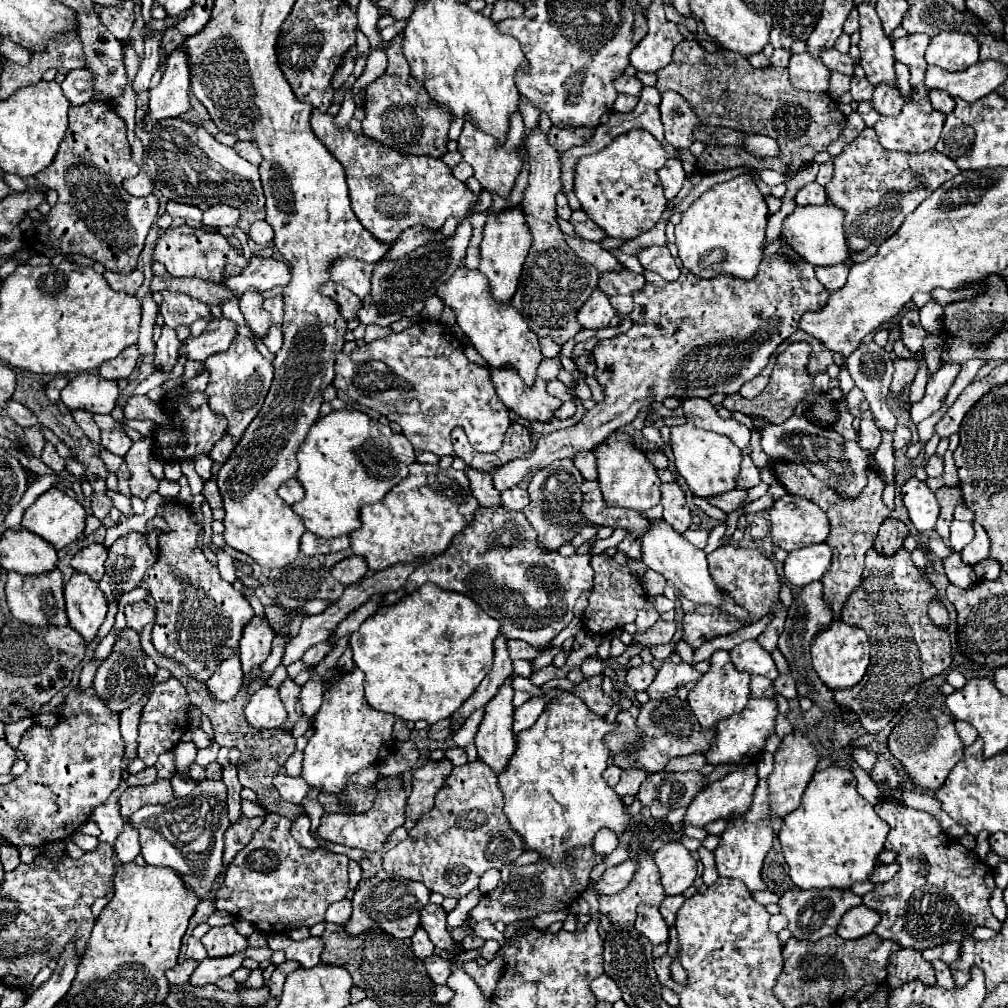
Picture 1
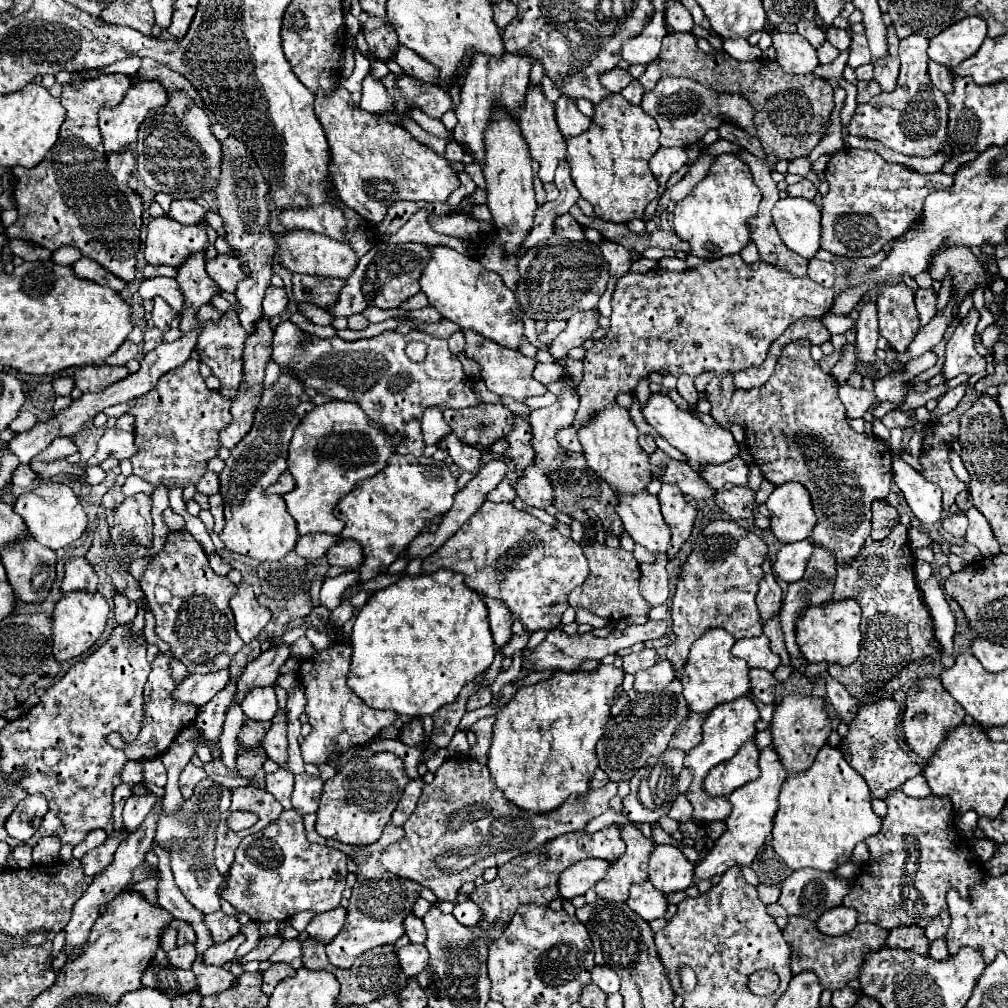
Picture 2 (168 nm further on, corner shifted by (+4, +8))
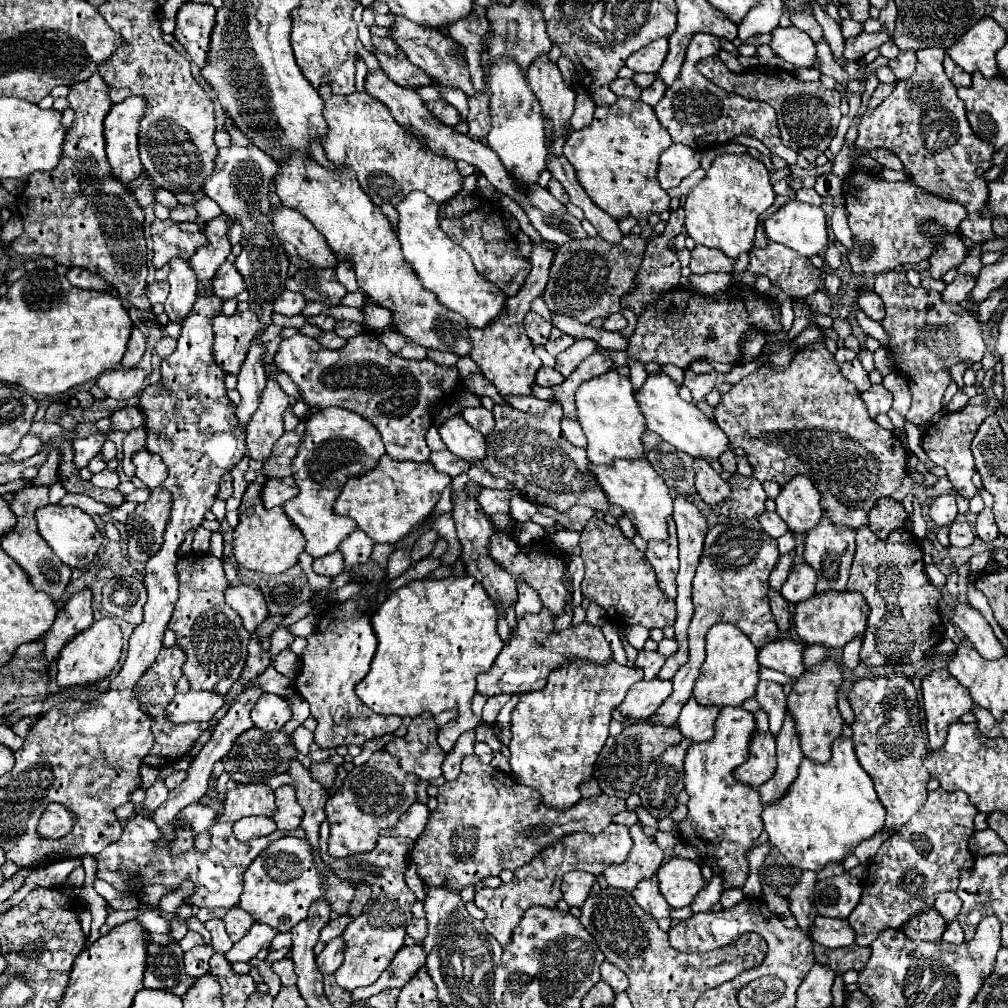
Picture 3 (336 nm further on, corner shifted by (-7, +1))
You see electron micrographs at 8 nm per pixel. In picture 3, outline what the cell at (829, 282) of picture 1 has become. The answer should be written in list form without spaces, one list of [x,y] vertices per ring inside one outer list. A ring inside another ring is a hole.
[[[828,271],[828,273],[824,275],[824,289],[826,289],[828,295],[836,295],[836,293],[840,291],[840,277],[838,277],[836,273]]]

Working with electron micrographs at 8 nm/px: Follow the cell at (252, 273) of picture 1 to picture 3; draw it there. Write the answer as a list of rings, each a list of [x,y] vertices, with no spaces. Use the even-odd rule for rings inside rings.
[[[226,261],[226,263],[216,271],[216,275],[214,275],[214,279],[212,279],[212,293],[214,293],[218,299],[226,301],[226,299],[236,297],[236,295],[242,293],[242,291],[244,291],[244,279],[242,279],[242,275],[238,273],[238,269],[236,269],[232,263]]]

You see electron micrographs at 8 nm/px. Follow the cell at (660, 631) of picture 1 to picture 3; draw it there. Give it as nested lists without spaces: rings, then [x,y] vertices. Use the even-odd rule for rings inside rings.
[[[542,607],[542,611],[536,615],[524,615],[522,619],[516,619],[516,629],[510,631],[508,643],[504,643],[500,655],[494,661],[494,667],[488,673],[480,673],[476,677],[476,689],[486,697],[500,693],[522,695],[540,691],[546,685],[548,673],[572,659],[590,659],[596,663],[606,663],[606,659],[612,659],[612,649],[602,635],[602,627],[582,621],[580,625],[570,625],[568,629],[556,631],[552,611]]]

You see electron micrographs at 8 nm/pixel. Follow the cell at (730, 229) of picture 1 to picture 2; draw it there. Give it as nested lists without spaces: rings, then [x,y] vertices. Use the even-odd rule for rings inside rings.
[[[719,154],[709,174],[695,190],[675,204],[673,230],[689,244],[691,254],[699,258],[721,258],[739,254],[751,240],[749,220],[757,214],[761,192],[755,186],[745,162],[733,154]]]

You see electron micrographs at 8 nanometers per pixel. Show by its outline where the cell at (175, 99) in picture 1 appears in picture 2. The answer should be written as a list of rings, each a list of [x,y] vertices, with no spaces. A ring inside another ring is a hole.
[[[143,80],[143,82],[129,88],[129,92],[125,94],[125,98],[119,106],[103,108],[103,112],[99,114],[99,128],[101,128],[103,146],[107,148],[107,152],[119,152],[121,148],[135,142],[139,126],[145,120],[147,112],[151,108],[159,108],[159,106],[165,106],[165,104],[167,104],[167,90],[163,88],[163,84],[159,80]]]

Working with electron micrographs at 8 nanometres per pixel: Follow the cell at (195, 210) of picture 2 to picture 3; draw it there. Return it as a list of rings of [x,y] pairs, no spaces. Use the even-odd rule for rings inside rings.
[[[178,205],[176,209],[170,211],[170,219],[174,219],[176,223],[182,223],[182,221],[196,221],[196,211],[194,207],[190,205]]]

